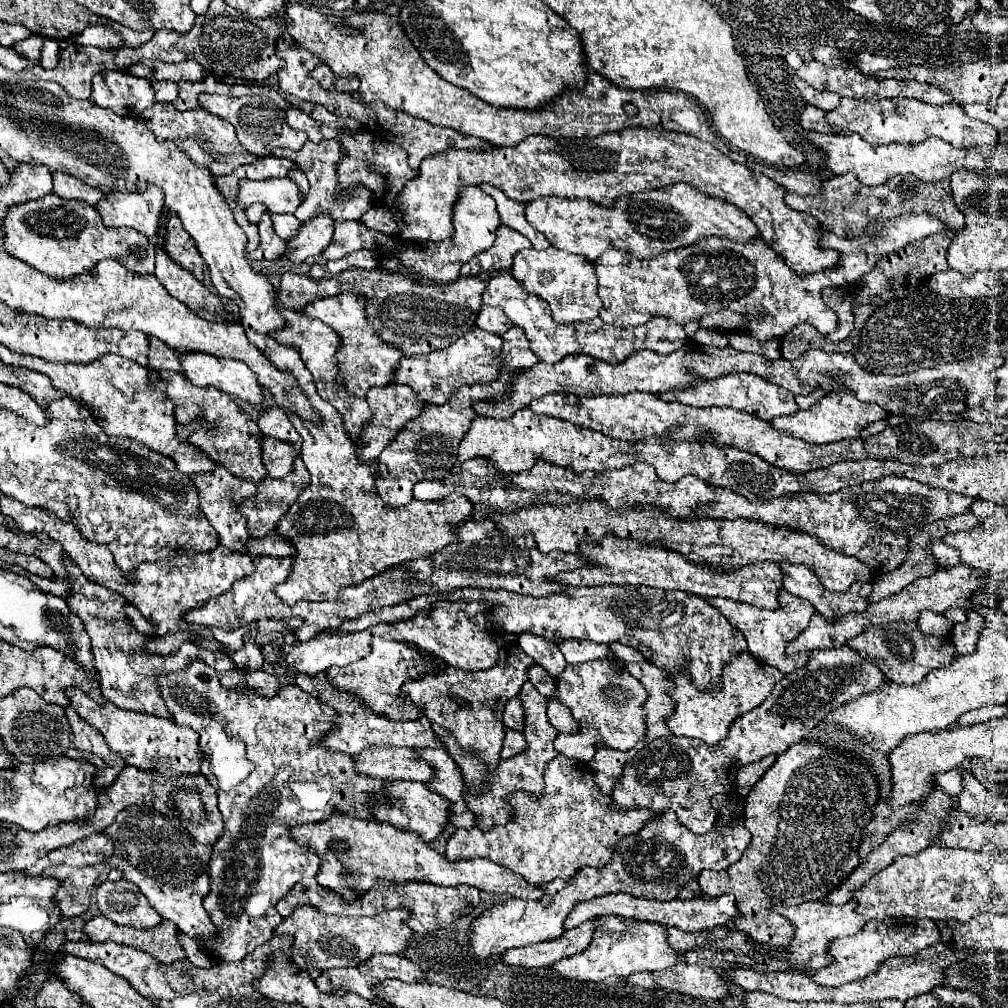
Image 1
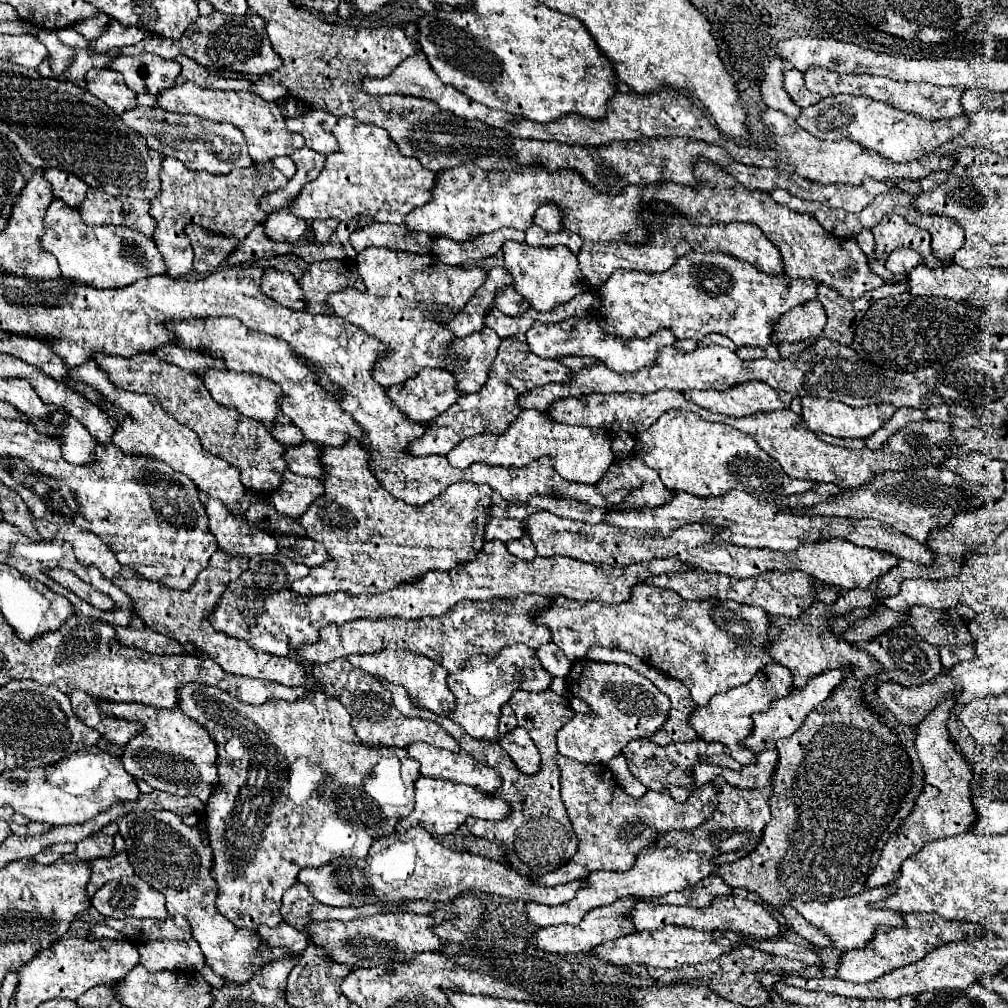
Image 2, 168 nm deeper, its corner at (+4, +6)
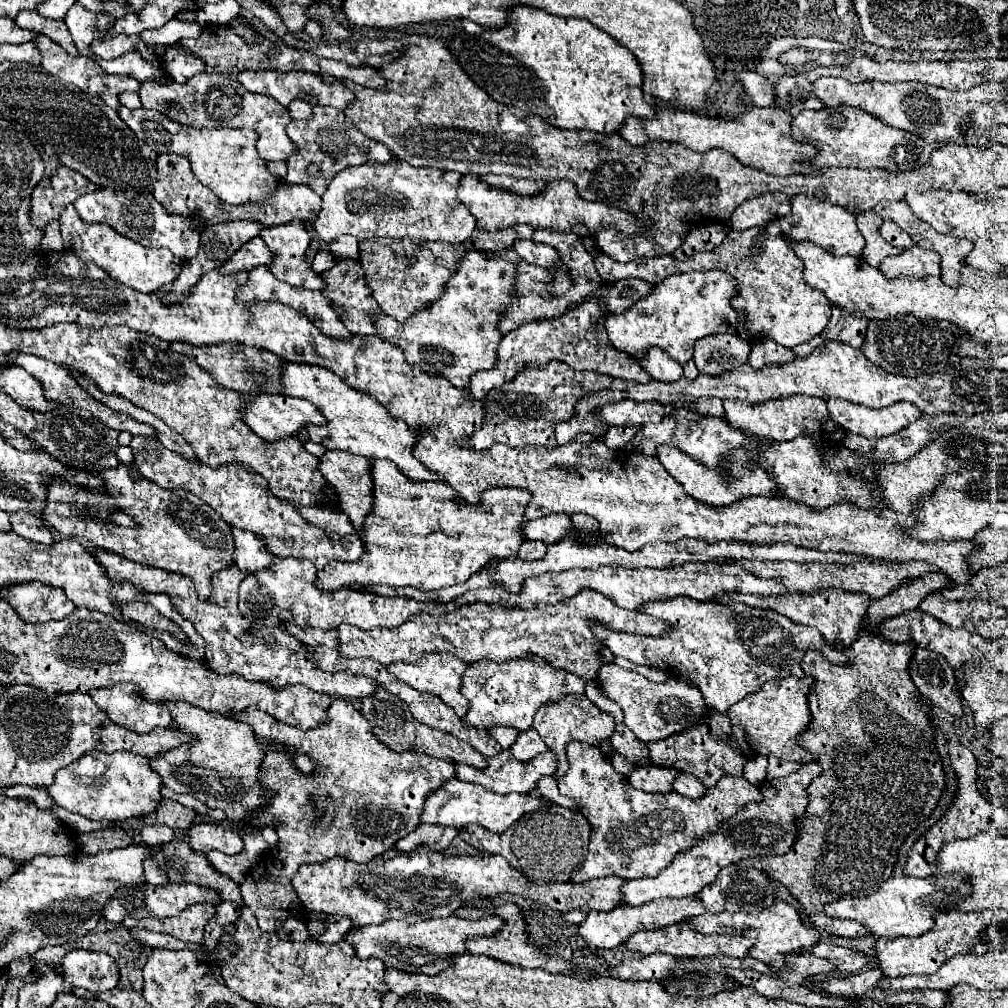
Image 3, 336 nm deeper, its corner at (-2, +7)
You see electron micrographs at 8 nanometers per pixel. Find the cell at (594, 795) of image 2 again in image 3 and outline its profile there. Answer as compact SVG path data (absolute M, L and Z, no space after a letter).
M572 741L566 745L566 755L568 755L568 771L558 779L560 793L570 797L578 807L580 813L588 819L590 823L590 843L588 843L588 855L578 873L570 877L570 881L582 883L586 879L594 877L608 877L616 875L622 879L636 879L636 877L656 877L672 859L676 853L686 851L686 847L694 845L694 841L702 835L716 833L718 823L732 817L742 805L750 801L762 801L762 793L758 787L754 787L746 777L732 777L726 775L718 781L716 787L706 789L706 793L698 799L684 797L680 793L646 793L640 789L634 789L628 783L626 775L620 775L608 757L600 753L594 745L588 745L584 741Z

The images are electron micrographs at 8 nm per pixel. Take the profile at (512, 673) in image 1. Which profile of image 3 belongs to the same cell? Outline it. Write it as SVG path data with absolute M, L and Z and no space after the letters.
M528 655L524 659L510 659L504 663L476 661L470 663L462 679L462 695L468 699L470 709L462 723L470 729L492 729L498 725L516 727L526 731L532 725L534 713L540 705L548 701L560 701L568 693L584 693L586 681L582 677L556 669L538 655Z

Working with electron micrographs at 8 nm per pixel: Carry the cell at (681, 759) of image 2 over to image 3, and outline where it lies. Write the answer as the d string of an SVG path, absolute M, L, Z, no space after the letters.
M616 723L616 729L612 733L612 745L614 745L616 753L624 755L624 759L630 761L634 767L652 765L648 745L644 741L638 741L624 723Z

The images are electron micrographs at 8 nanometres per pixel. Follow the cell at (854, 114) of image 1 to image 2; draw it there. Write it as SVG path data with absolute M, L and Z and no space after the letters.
M838 94L838 96L828 96L822 98L818 104L808 106L800 112L796 118L800 128L804 128L808 134L820 138L820 140L852 140L864 150L878 152L880 156L896 162L896 164L906 164L914 162L942 144L954 140L962 130L968 128L970 120L968 116L956 116L950 120L936 120L936 122L924 122L916 114L902 112L898 108L886 106L882 102L862 98L862 96L850 96L850 94Z

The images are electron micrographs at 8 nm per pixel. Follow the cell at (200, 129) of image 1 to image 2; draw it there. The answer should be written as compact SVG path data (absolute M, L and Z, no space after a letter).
M132 108L126 110L122 116L124 124L128 124L132 130L136 130L140 136L144 136L146 144L164 154L164 156L174 156L188 170L204 170L212 174L228 174L234 168L248 168L252 166L252 158L248 156L248 146L244 140L244 134L232 126L232 124L220 124L220 122L210 122L206 118L198 116L182 116L182 114L172 114L166 110L156 108Z

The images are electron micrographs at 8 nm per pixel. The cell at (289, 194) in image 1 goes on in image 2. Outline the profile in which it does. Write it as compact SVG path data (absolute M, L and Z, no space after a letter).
M342 116L332 134L340 144L340 150L330 154L330 162L326 162L320 176L304 186L298 200L288 208L292 214L308 222L328 218L352 222L364 216L368 218L368 224L404 224L406 214L432 200L436 174L422 168L416 158L402 156L398 146L388 138L388 132L380 126L362 124L350 116Z

